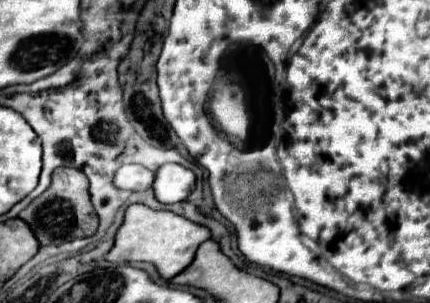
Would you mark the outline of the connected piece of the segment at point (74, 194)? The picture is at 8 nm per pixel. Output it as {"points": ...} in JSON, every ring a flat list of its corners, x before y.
{"points":[[75,168,55,170,51,186,39,198,35,198,19,214,19,218,23,218,31,226,31,230,35,232,41,246,61,244,61,242,69,242,73,238,93,236,97,232,97,226,99,226,99,218,97,218,97,214,91,206,91,198,89,198,87,176]]}

